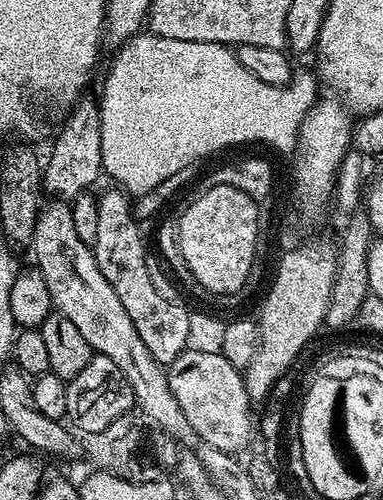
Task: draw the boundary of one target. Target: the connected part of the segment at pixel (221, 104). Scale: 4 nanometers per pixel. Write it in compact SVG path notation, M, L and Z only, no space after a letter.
M143 31L113 54L110 74L98 97L101 111L101 161L103 172L116 181L127 194L152 191L164 179L195 164L201 157L225 145L245 141L263 141L289 154L298 144L298 129L314 106L320 87L313 72L293 74L289 85L272 87L260 83L256 75L240 67L233 48L216 43L192 43L184 39L166 39Z

